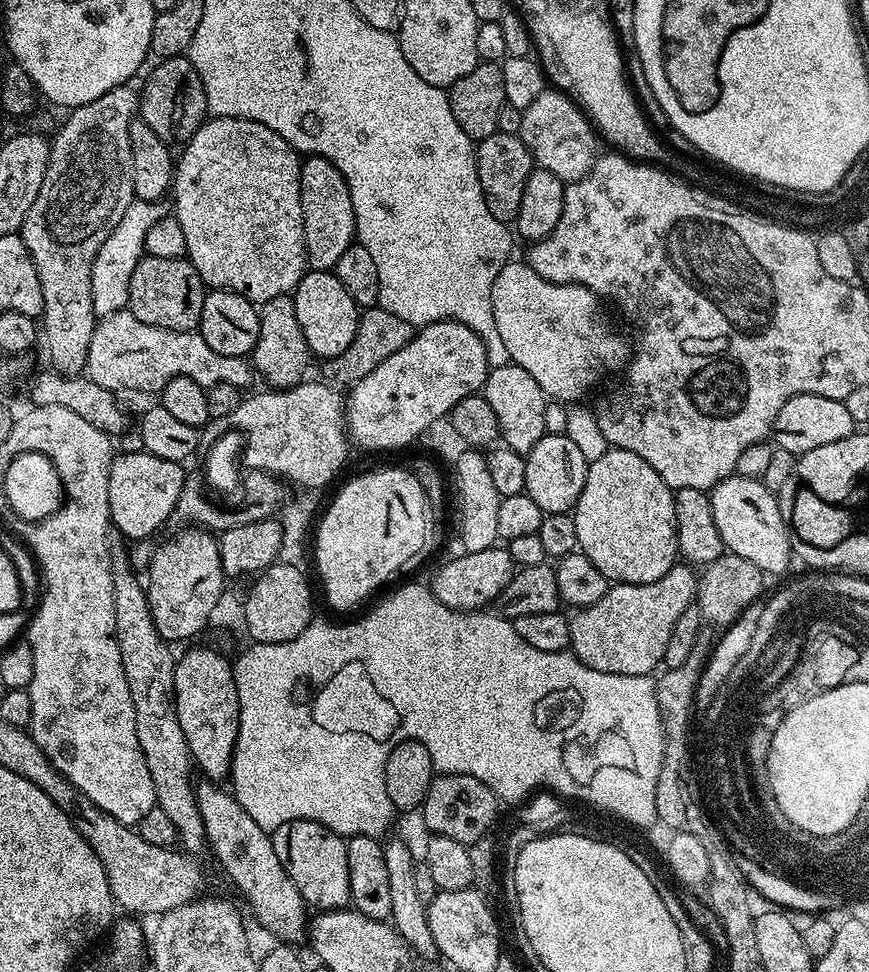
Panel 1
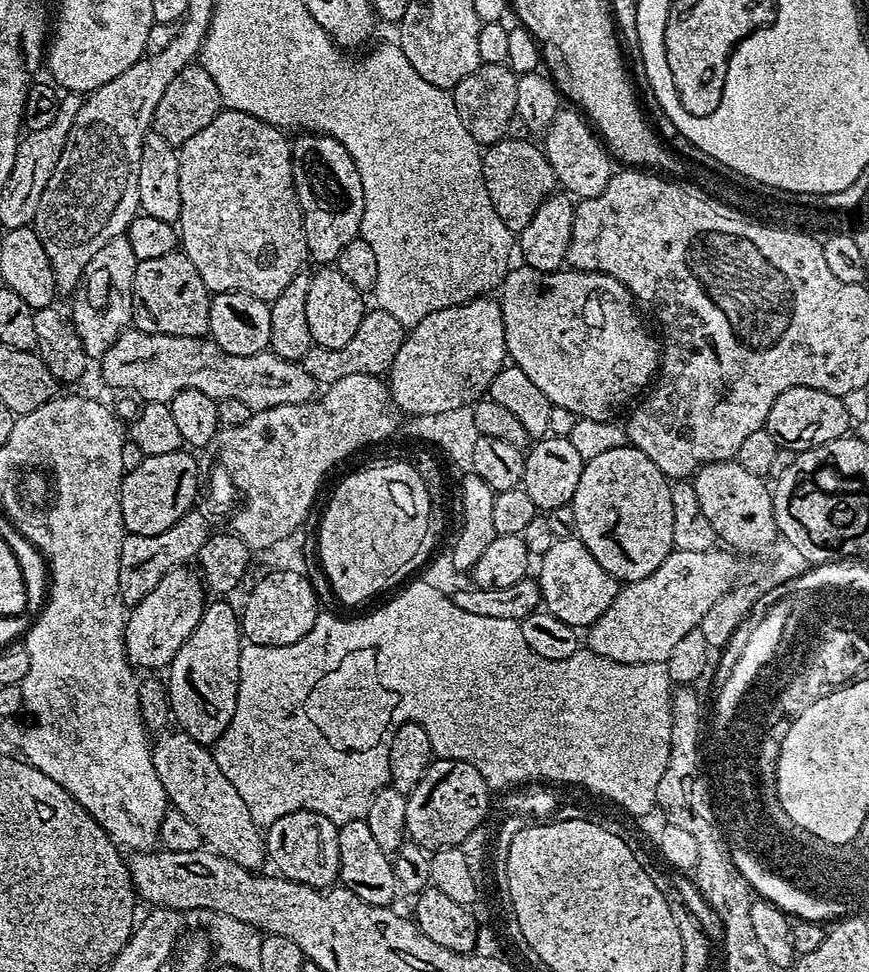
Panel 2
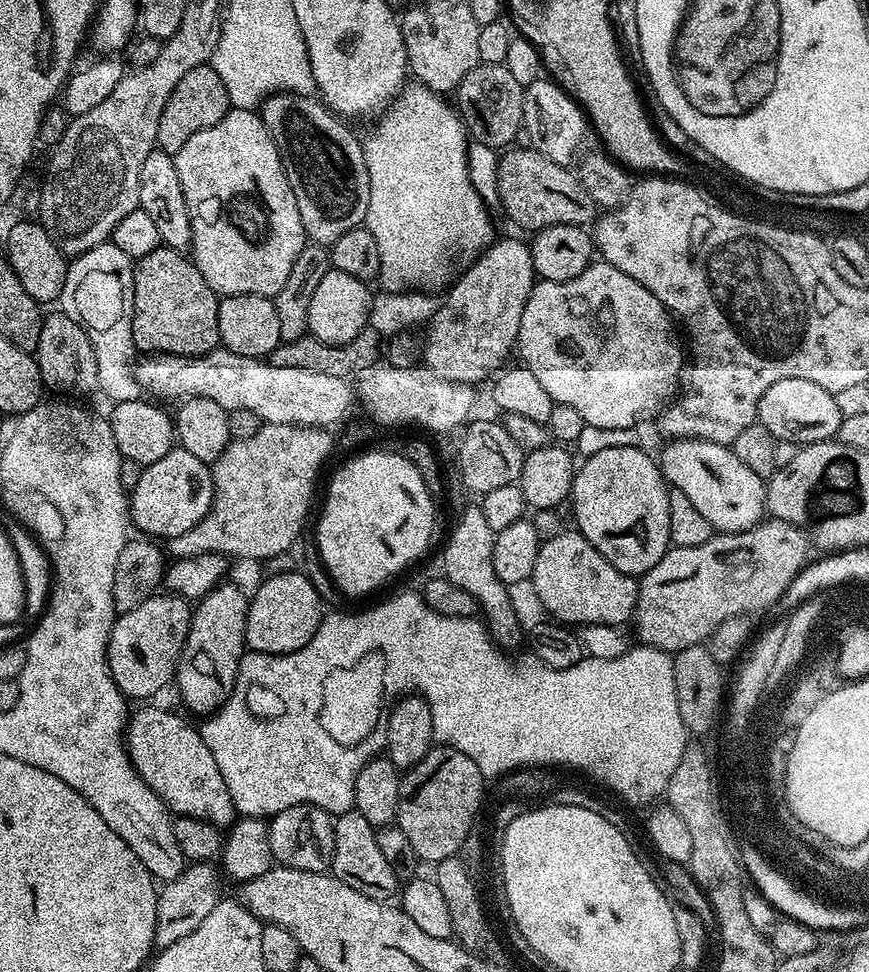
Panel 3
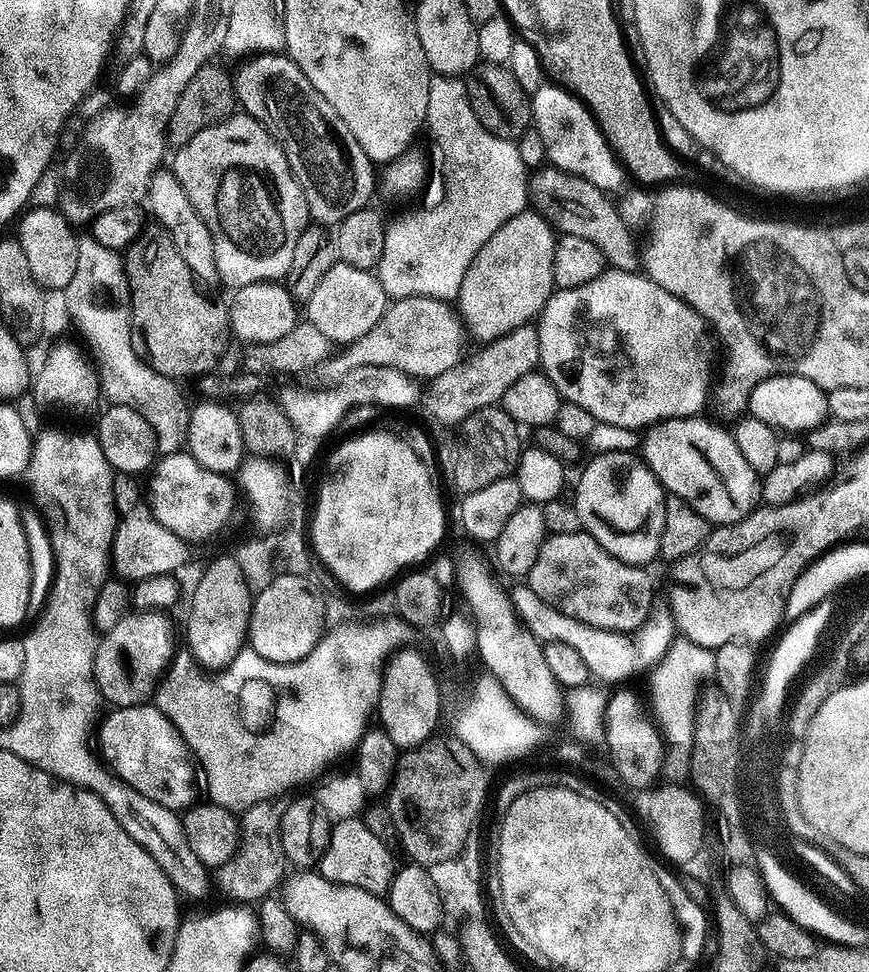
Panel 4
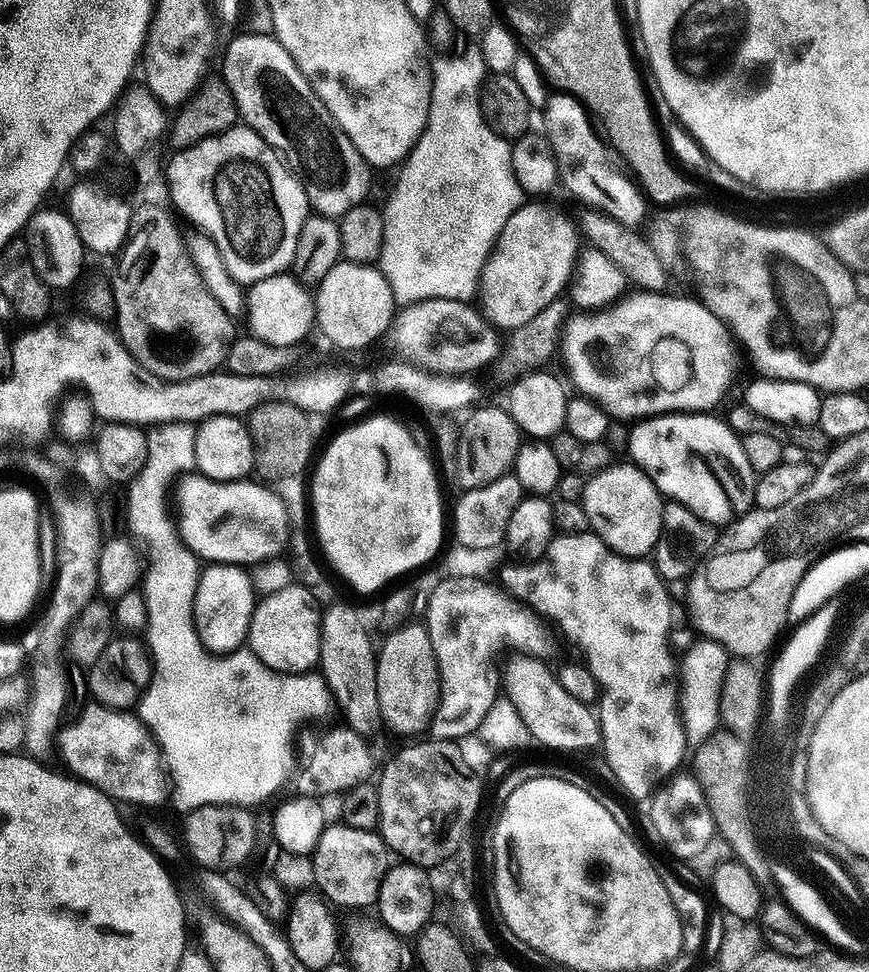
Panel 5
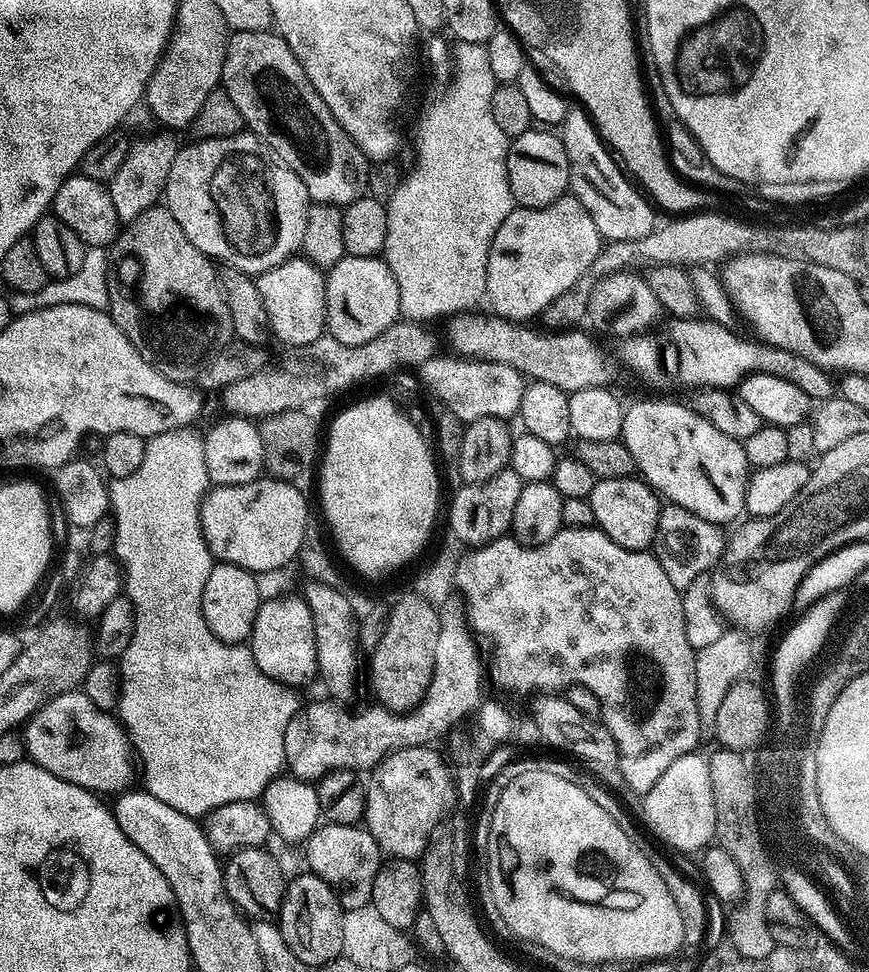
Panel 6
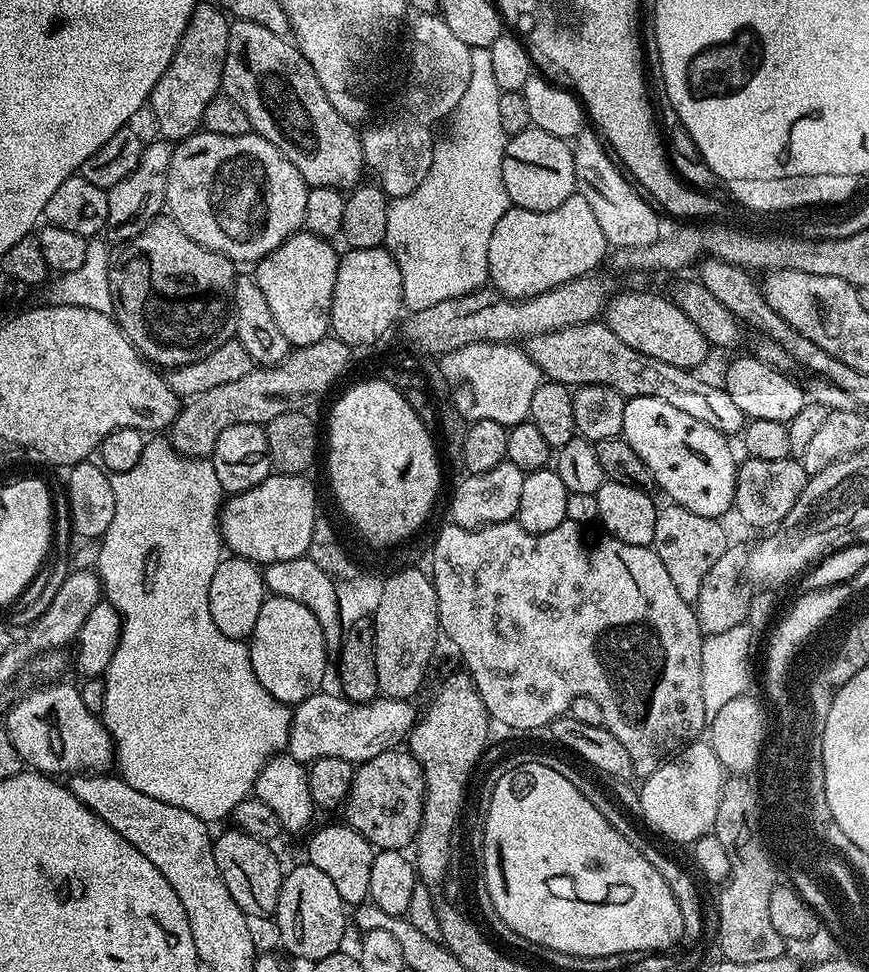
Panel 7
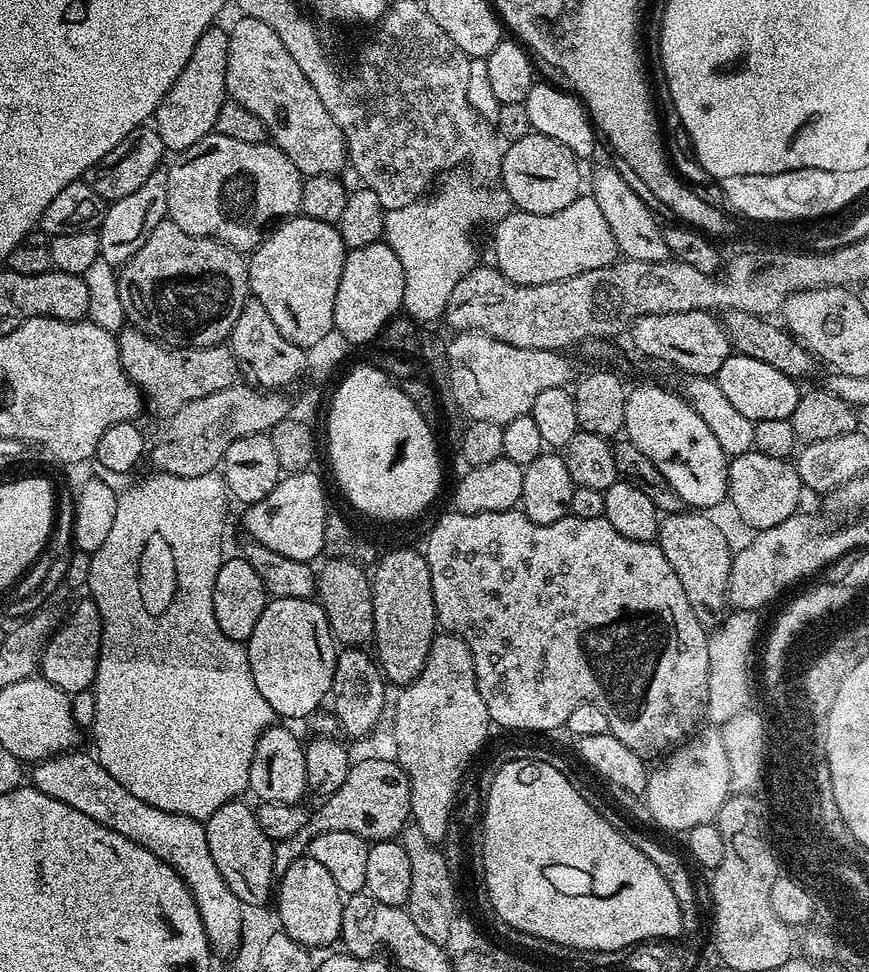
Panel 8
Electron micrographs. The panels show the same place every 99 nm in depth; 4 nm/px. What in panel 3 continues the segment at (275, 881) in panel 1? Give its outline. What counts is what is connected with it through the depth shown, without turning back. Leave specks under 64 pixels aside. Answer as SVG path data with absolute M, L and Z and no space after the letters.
M140 706L131 713L126 725L128 757L140 777L162 798L162 802L176 816L193 816L209 820L224 830L237 819L238 813L222 782L222 770L210 754L210 746L200 737L195 727L191 728L180 716L164 708Z

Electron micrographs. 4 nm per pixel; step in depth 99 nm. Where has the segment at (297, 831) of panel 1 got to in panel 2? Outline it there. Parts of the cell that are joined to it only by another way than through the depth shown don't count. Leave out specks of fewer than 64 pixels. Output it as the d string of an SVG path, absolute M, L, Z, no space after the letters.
M295 812L278 818L266 829L266 856L275 871L286 880L311 888L331 888L339 881L337 825L322 814Z

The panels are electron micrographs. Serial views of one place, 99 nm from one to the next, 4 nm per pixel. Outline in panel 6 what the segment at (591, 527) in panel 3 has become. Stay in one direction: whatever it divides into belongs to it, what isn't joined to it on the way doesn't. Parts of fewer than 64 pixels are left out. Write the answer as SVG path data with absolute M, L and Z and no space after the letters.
M636 476L597 480L594 490L588 495L590 506L594 506L595 527L605 532L618 546L633 550L648 550L656 537L662 500L643 479Z

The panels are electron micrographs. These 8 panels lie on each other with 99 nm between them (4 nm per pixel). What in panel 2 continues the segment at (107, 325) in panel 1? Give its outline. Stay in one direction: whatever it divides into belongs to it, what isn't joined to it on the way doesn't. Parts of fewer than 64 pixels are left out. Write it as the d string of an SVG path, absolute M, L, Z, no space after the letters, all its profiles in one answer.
M135 326L121 332L98 364L110 387L125 388L150 404L167 404L182 390L202 390L214 401L238 398L251 410L259 410L301 404L318 392L316 380L306 374L303 363L278 358L271 350L249 356L226 354L210 338L141 332Z

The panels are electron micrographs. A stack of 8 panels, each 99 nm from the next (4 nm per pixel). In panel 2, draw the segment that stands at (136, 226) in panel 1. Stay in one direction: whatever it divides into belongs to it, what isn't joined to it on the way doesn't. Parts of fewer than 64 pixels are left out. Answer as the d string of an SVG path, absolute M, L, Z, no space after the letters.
M127 235L116 236L90 262L84 271L82 293L84 300L76 300L72 304L70 321L81 338L85 354L89 358L99 358L105 350L116 341L121 332L133 323L132 318L132 283L134 270L138 261L134 258L134 250L130 250Z

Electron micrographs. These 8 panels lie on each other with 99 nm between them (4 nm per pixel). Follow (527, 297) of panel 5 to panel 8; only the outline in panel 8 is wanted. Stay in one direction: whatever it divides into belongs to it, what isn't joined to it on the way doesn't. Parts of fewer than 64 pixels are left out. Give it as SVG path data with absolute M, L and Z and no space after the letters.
M591 194L577 196L566 210L558 210L554 214L512 210L509 216L502 216L499 217L496 237L492 240L492 252L496 255L494 264L515 284L558 282L618 260L618 247L610 222Z

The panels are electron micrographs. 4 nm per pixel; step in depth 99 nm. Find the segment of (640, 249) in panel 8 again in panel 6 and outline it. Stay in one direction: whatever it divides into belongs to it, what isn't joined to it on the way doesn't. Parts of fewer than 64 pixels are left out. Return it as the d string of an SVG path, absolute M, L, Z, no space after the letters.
M572 107L565 111L564 120L558 125L560 142L568 159L568 187L571 195L582 202L584 209L594 218L594 226L605 241L646 238L646 234L653 232L658 224L653 205L622 171L617 157L596 132L592 117L583 107Z

